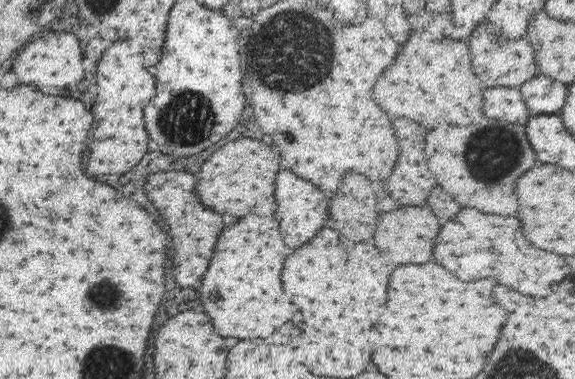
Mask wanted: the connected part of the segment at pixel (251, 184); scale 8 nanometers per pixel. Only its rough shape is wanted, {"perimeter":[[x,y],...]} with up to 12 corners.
{"perimeter":[[242,138],[200,168],[216,212],[276,210],[280,156]]}

